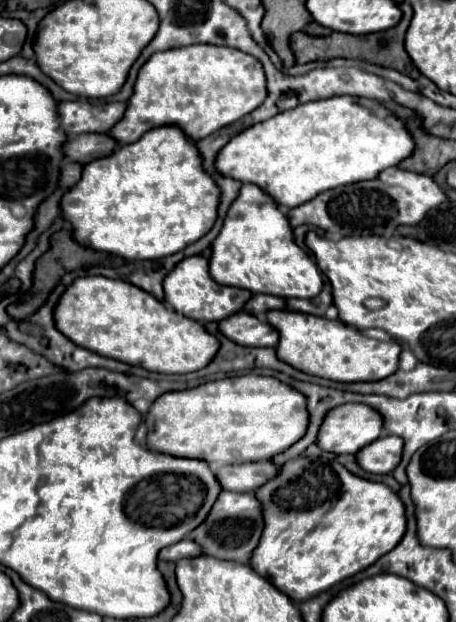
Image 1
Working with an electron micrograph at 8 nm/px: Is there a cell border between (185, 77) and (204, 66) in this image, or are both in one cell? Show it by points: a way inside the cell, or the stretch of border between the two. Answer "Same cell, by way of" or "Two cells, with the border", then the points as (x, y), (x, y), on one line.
Same cell, by way of (182, 64)

